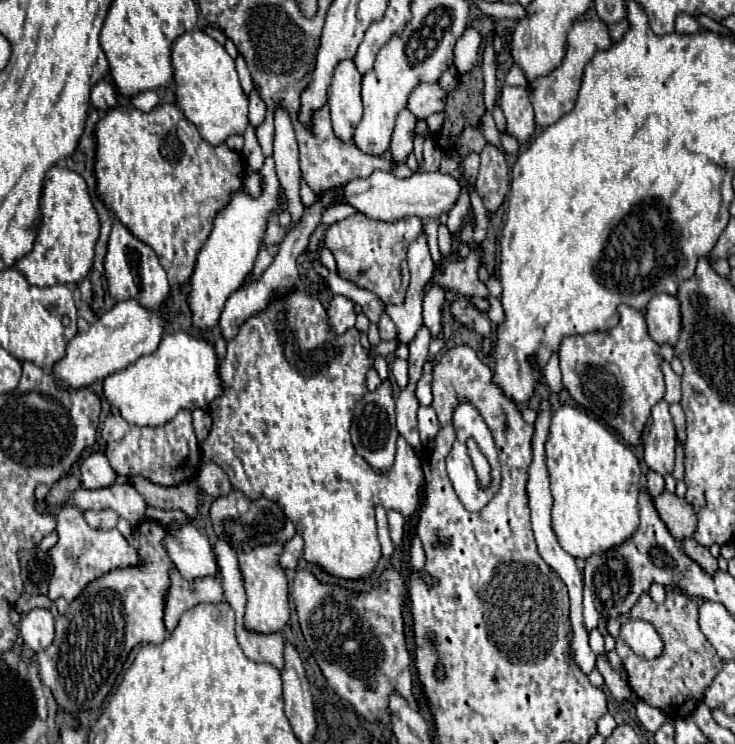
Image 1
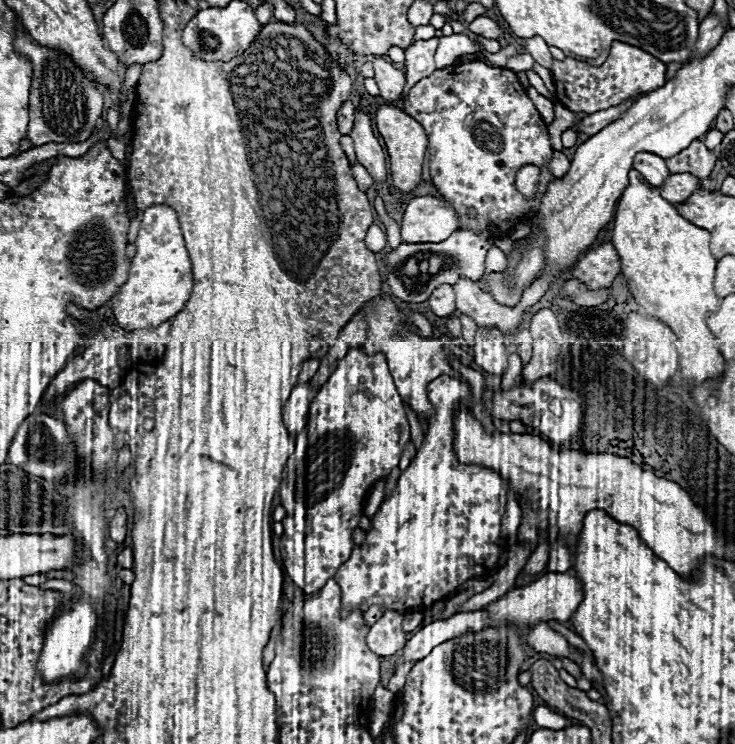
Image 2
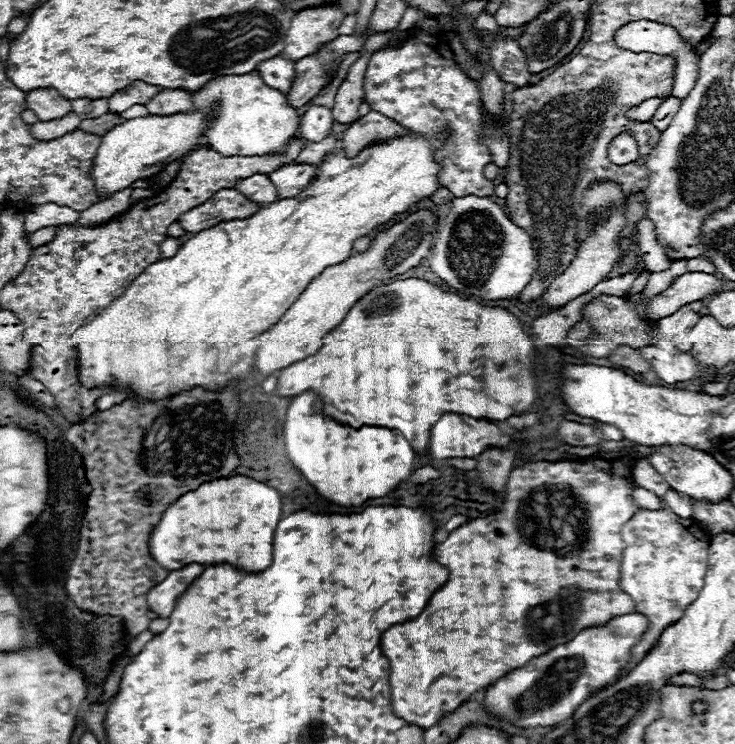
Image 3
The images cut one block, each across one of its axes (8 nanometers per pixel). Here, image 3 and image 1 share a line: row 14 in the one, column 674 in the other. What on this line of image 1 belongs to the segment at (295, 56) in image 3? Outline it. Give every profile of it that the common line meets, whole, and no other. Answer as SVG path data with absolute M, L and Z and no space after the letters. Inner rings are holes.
M658 294L646 306L646 320L652 338L658 344L674 346L682 332L680 302L674 294Z

